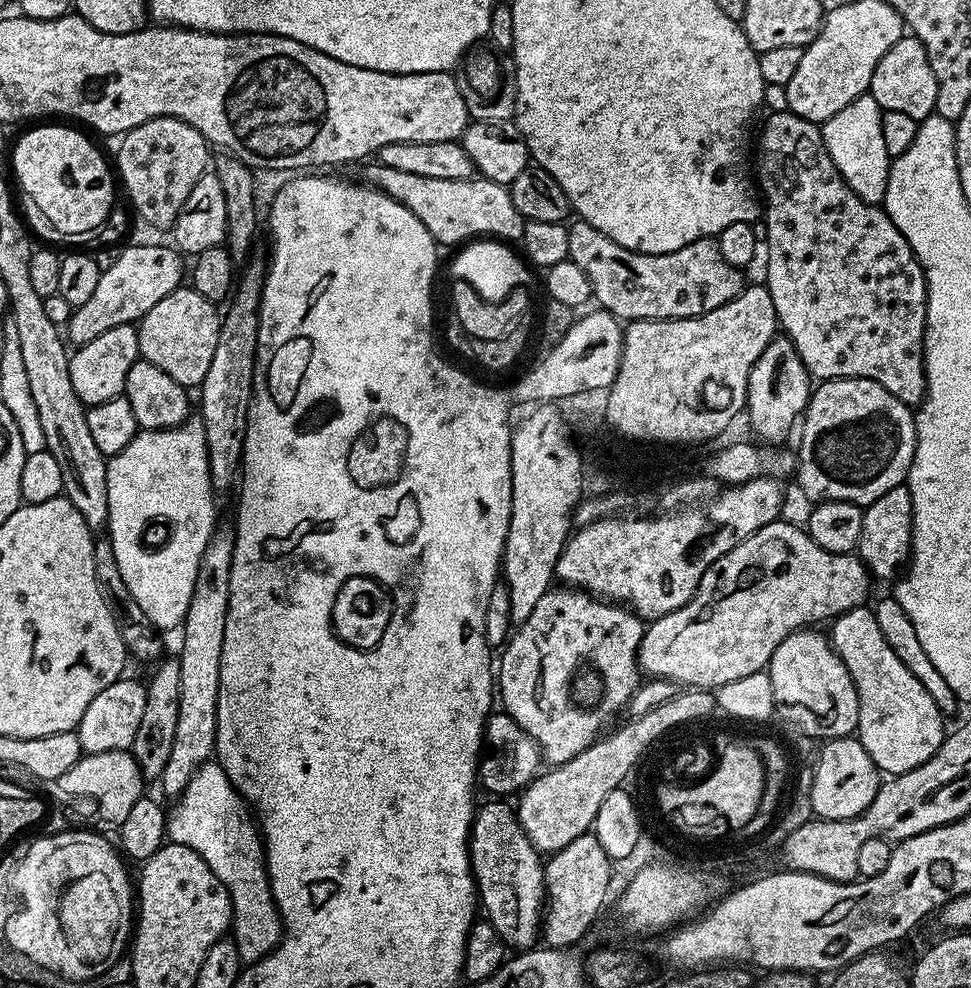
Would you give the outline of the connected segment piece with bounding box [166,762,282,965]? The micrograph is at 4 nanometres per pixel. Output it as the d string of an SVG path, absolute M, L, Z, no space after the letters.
M218 762L202 765L184 785L175 804L176 809L167 813L167 839L190 846L214 870L218 882L226 886L232 903L230 932L236 949L245 965L255 964L280 943L282 935L282 921L264 868L264 845L257 821Z

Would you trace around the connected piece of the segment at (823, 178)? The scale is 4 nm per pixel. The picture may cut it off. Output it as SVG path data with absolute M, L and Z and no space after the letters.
M790 111L773 112L768 116L764 129L760 132L760 141L754 144L754 176L758 181L759 191L762 193L762 220L768 223L768 280L766 287L770 298L774 302L776 323L782 329L783 335L798 350L802 362L806 366L809 376L817 381L840 380L843 376L857 376L878 382L894 398L903 404L916 406L924 399L928 390L926 374L924 373L924 331L926 330L926 302L928 301L928 287L924 281L924 272L916 261L916 255L910 250L906 238L894 226L894 222L884 211L883 207L867 204L854 190L850 190L848 183L842 178L838 166L824 149L824 134L819 123L802 118Z

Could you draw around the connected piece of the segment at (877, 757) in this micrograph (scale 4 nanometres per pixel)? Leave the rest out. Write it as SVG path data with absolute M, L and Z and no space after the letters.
M868 606L855 608L836 617L831 621L830 628L832 628L832 632L830 631L832 648L842 658L856 687L858 694L856 726L860 745L866 750L866 754L870 754L876 767L889 777L901 776L925 764L942 746L946 735L946 727L944 728L946 716L938 710L938 706L934 706L934 698L930 698L930 694L922 690L922 682L918 682L918 678L914 678L914 674L910 674L910 670L906 670L902 662L898 662L898 654L890 650L890 642L882 638L882 629L878 626L875 611Z

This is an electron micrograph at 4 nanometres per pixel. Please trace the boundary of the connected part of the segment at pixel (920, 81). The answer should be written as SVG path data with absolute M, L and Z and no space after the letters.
M911 34L901 36L890 50L886 50L886 54L882 54L872 75L870 95L883 111L898 110L919 122L935 113L937 94L938 82L934 78L934 70L930 70L930 58L926 58L922 42Z

